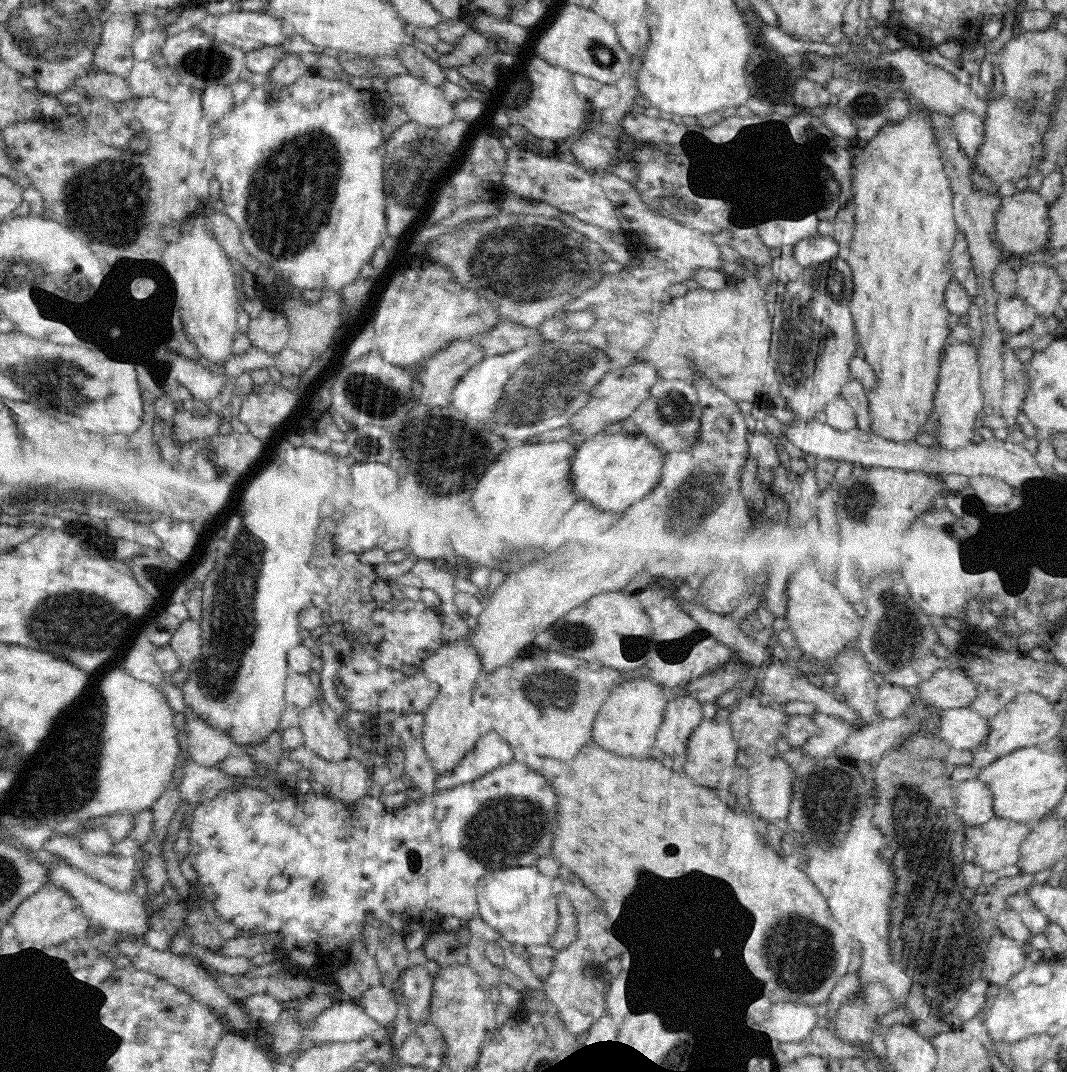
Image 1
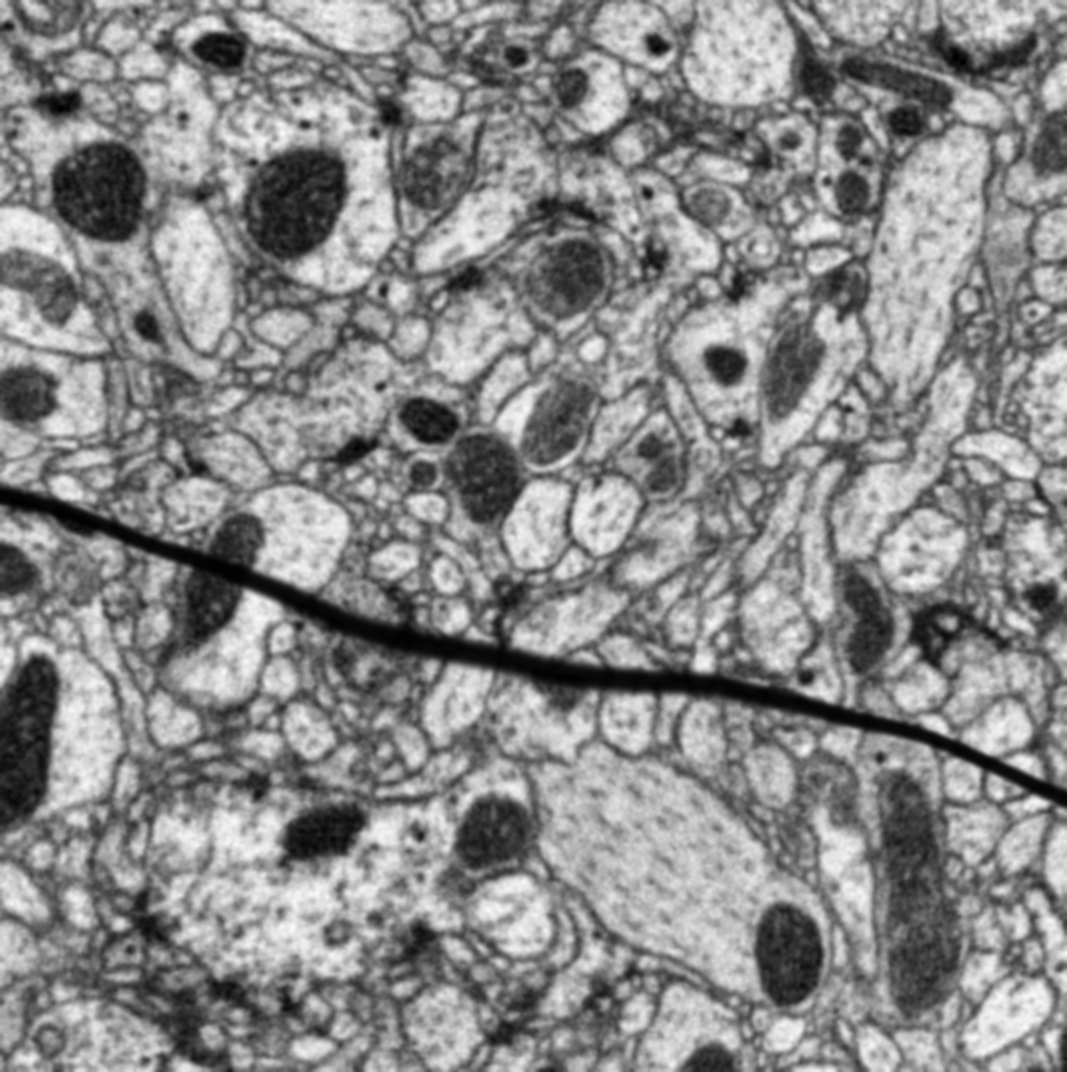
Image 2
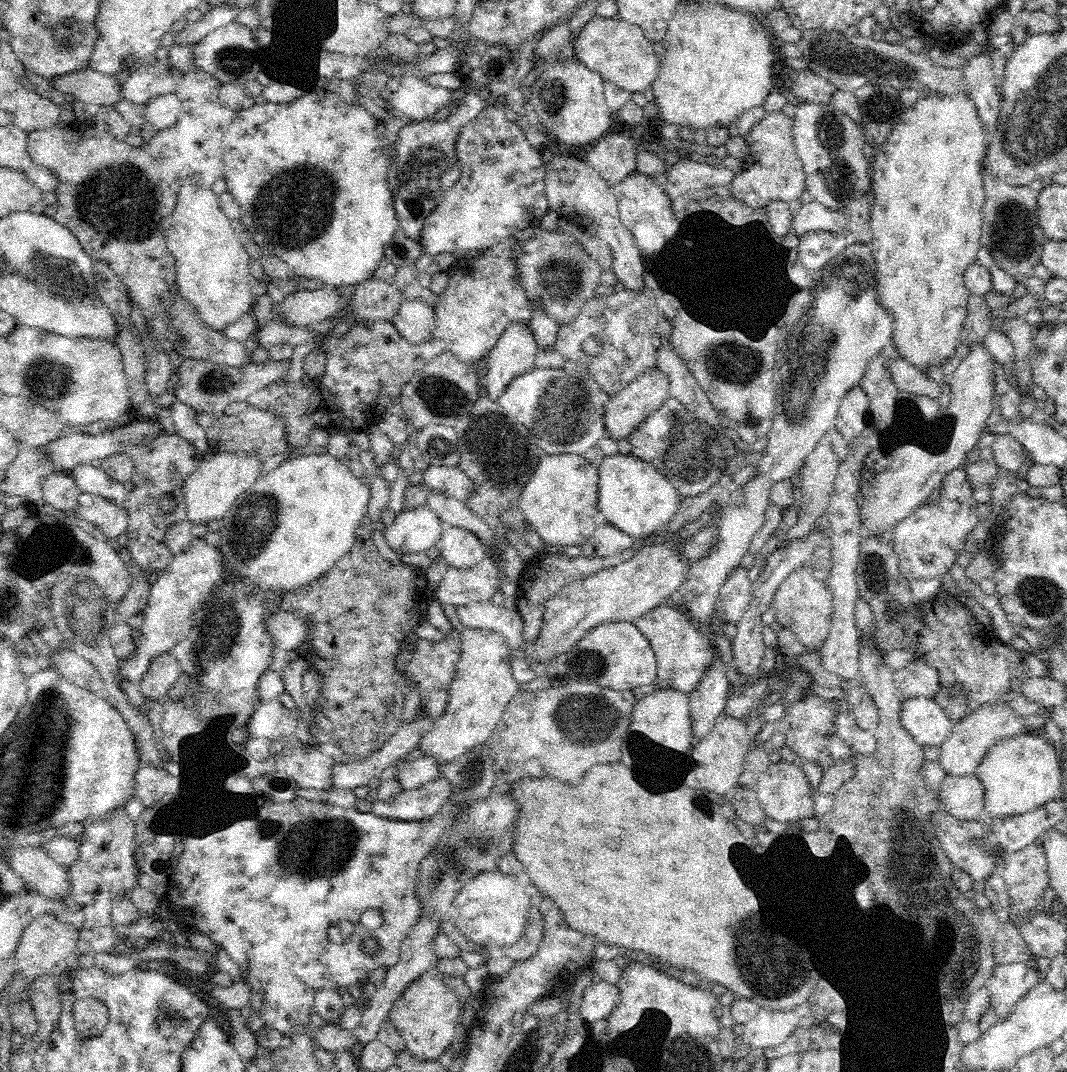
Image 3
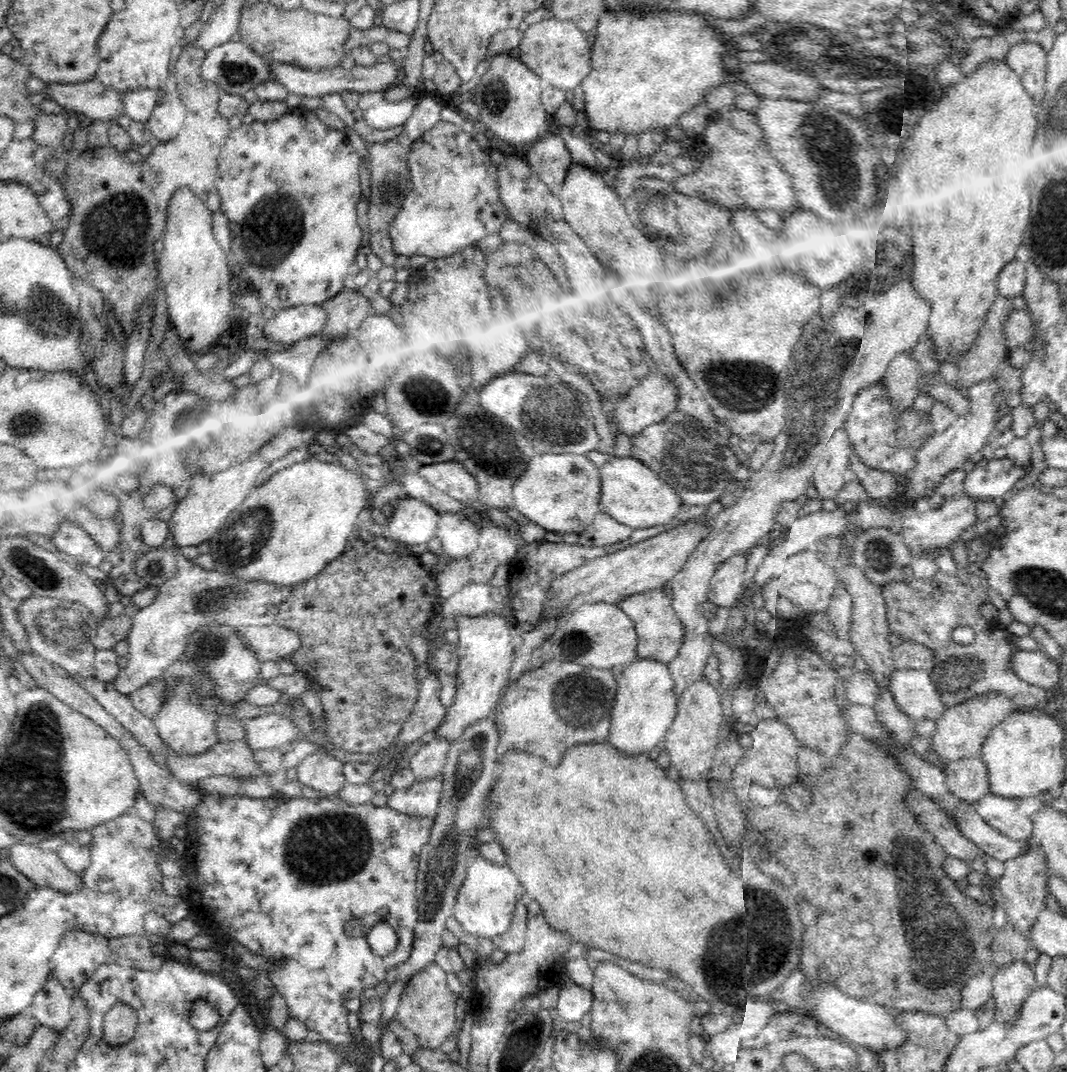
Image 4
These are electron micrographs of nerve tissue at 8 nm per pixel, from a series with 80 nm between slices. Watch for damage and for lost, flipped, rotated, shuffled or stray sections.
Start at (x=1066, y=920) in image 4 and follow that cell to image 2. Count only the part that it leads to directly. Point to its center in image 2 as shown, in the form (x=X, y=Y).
(x=1015, y=920)

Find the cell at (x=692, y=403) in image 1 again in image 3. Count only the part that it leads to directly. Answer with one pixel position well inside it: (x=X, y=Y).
(x=686, y=452)

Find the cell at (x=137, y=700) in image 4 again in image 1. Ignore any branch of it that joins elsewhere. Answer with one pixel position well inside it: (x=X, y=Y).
(x=186, y=643)

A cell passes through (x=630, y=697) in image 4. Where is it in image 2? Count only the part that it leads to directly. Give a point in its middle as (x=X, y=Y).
(x=630, y=701)

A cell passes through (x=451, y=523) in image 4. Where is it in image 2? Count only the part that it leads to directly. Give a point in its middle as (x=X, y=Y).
(x=448, y=580)

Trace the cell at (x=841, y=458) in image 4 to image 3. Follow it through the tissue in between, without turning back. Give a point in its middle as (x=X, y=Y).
(x=819, y=476)

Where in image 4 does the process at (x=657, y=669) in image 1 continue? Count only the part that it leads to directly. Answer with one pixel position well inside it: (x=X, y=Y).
(x=661, y=632)

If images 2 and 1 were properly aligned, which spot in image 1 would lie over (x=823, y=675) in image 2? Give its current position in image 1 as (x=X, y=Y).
(x=853, y=660)

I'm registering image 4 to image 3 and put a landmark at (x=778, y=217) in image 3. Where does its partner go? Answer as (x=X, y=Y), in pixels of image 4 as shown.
(x=758, y=229)

